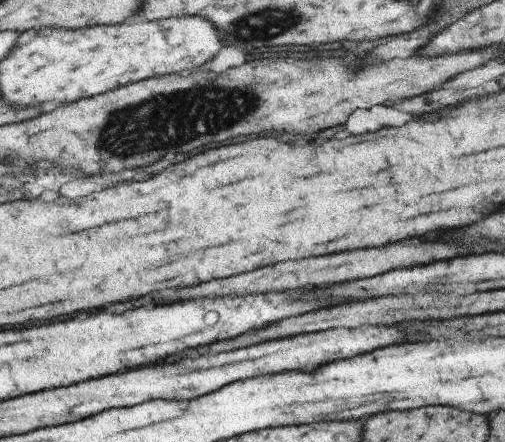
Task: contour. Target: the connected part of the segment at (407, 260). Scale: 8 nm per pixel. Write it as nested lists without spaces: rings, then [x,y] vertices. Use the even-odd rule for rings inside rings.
[[[401,241],[401,243],[391,243],[391,249],[357,249],[341,255],[327,255],[327,257],[315,257],[315,259],[303,259],[303,261],[287,261],[287,263],[277,263],[271,267],[255,269],[251,273],[241,273],[235,277],[227,279],[215,279],[209,283],[201,283],[197,287],[185,287],[185,289],[167,289],[165,293],[153,293],[149,297],[141,297],[139,301],[121,301],[115,305],[103,307],[105,313],[113,311],[123,311],[131,307],[151,307],[155,303],[175,303],[175,301],[187,301],[187,299],[215,299],[215,297],[227,297],[227,295],[257,295],[257,293],[267,293],[267,291],[285,291],[285,289],[311,289],[311,287],[323,287],[327,283],[341,283],[341,281],[351,281],[359,277],[371,277],[377,273],[385,273],[389,269],[401,269],[401,267],[413,267],[437,259],[449,259],[459,255],[463,249],[453,247],[443,241],[429,241],[429,243],[417,243],[417,241]]]

